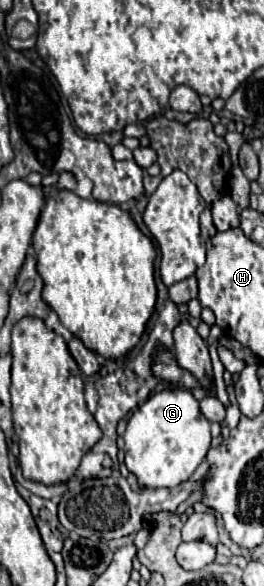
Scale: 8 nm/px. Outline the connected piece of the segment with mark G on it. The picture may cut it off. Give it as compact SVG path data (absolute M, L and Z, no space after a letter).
M165 389L151 395L131 415L123 439L125 465L129 473L137 477L137 483L143 489L177 487L183 481L189 481L211 445L209 421L199 411L199 401L191 395L191 391L185 389Z

